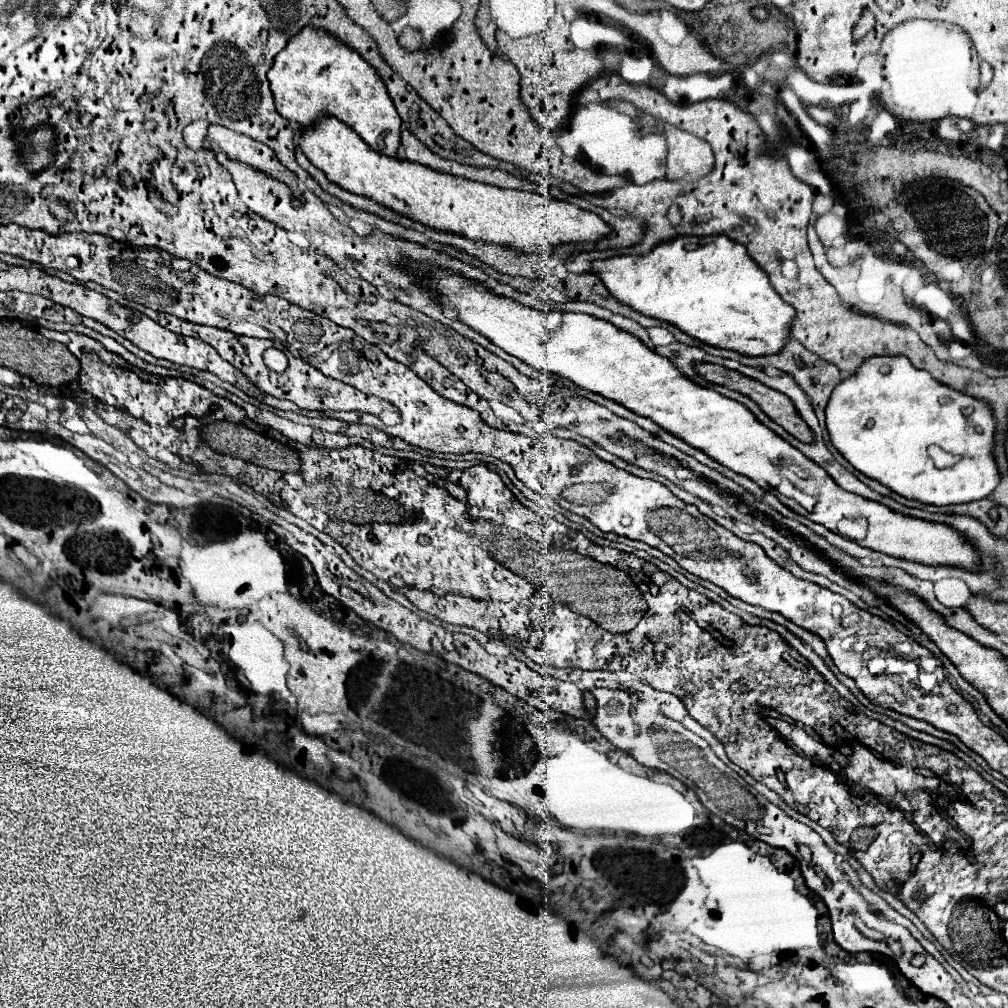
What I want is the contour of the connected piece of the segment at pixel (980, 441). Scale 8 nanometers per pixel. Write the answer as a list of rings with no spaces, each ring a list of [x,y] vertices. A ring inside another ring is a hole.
[[[876,356],[874,360],[866,360],[854,376],[840,382],[826,406],[826,428],[834,448],[858,472],[878,480],[908,500],[932,506],[964,504],[988,498],[998,486],[998,470],[992,456],[994,420],[990,406],[984,400],[962,396],[962,392],[954,392],[944,384],[938,384],[928,372],[914,368],[904,356]],[[930,444],[940,446],[960,460],[950,468],[934,468],[934,462],[928,456]]]

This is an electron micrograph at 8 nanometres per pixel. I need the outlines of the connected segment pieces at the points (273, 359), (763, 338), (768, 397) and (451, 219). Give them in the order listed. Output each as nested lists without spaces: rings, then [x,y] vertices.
[[[276,354],[276,356],[264,356],[264,364],[272,370],[272,372],[284,372],[286,370],[286,356]]]
[[[680,236],[670,244],[654,248],[646,256],[618,256],[604,262],[592,262],[594,272],[606,284],[610,294],[644,316],[674,324],[688,336],[714,348],[736,350],[744,356],[772,356],[780,354],[790,338],[790,326],[794,322],[794,308],[786,304],[772,288],[768,276],[750,260],[742,244],[734,244],[728,236],[696,238]]]
[[[698,364],[696,368],[698,368],[700,376],[710,380],[712,384],[720,384],[720,386],[726,386],[730,390],[738,390],[740,394],[752,398],[770,420],[780,424],[788,434],[792,434],[800,442],[812,442],[814,440],[812,430],[806,426],[806,422],[802,422],[794,404],[784,394],[780,394],[772,388],[766,388],[766,386],[758,384],[756,380],[750,380],[748,376],[742,376],[738,372],[726,370],[726,368],[716,366],[716,364]]]
[[[326,118],[322,120],[322,128],[302,132],[300,146],[312,164],[340,188],[366,196],[428,228],[458,234],[476,242],[500,244],[522,254],[544,254],[560,244],[598,242],[612,234],[612,228],[600,216],[564,200],[560,202],[520,190],[502,190],[460,176],[434,172],[402,158],[386,160],[386,156],[370,152],[370,148],[366,148],[346,124],[338,124],[338,120]]]

